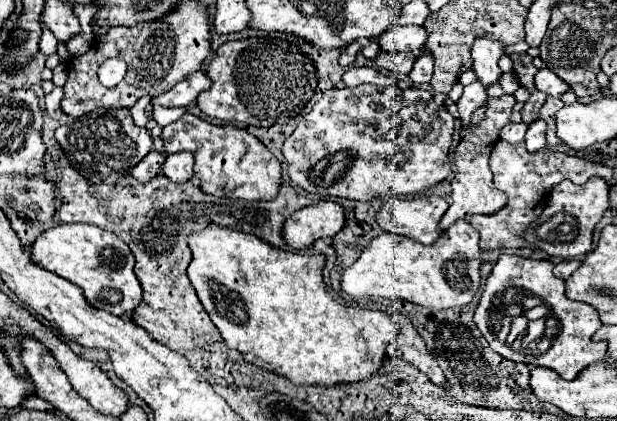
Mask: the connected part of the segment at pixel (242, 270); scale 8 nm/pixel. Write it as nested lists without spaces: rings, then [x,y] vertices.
[[[210,223],[206,229],[188,235],[192,261],[188,279],[198,293],[200,303],[212,323],[222,333],[226,345],[242,353],[242,357],[276,375],[288,377],[292,383],[304,385],[336,385],[368,379],[376,373],[386,357],[386,347],[398,335],[398,325],[386,311],[360,309],[340,305],[326,289],[322,271],[324,255],[302,255],[282,251],[254,233],[242,233],[230,227]]]

